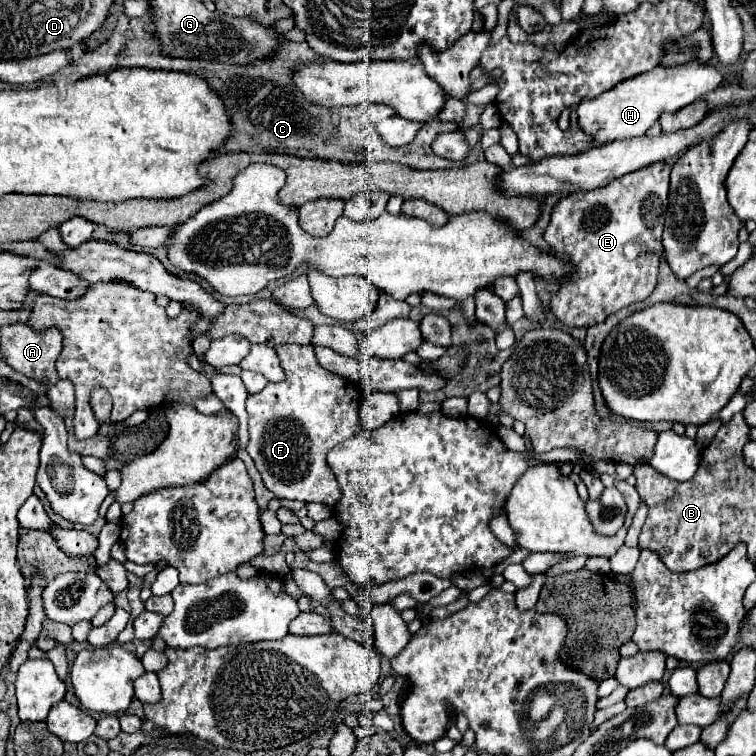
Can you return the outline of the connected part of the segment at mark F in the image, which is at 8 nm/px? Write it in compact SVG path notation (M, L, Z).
M285 344L277 346L277 356L283 360L285 380L277 384L267 384L261 392L247 396L247 414L249 414L249 442L247 452L253 458L257 470L261 472L261 478L265 486L277 496L277 498L289 498L289 500L303 500L303 502L323 502L327 506L335 506L339 500L339 488L337 480L331 474L327 466L327 452L337 446L339 442L353 438L357 432L363 430L361 426L361 404L367 398L363 388L357 382L351 382L339 374L333 374L331 370L325 370L313 352L313 346L301 346L301 344Z

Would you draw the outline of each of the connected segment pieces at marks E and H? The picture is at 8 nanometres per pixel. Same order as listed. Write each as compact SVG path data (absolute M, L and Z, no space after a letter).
M655 162L653 166L625 174L603 188L573 192L555 204L551 222L543 232L543 240L547 242L553 256L571 266L571 274L559 282L559 290L549 300L549 310L565 326L595 326L609 314L651 296L657 286L657 270L663 256L661 232L669 204L669 172L671 166L667 162Z
M691 60L679 66L657 66L649 72L637 74L613 90L597 98L583 100L579 104L579 126L595 138L595 144L607 144L613 140L631 140L641 138L645 132L659 120L663 112L675 112L683 106L693 104L693 100L703 98L707 92L713 92L723 82L721 72L711 62Z

